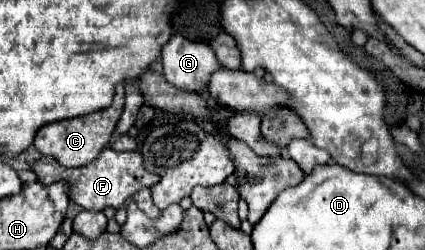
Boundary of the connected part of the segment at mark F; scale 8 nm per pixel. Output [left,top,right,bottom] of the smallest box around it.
[33,147,159,211]

